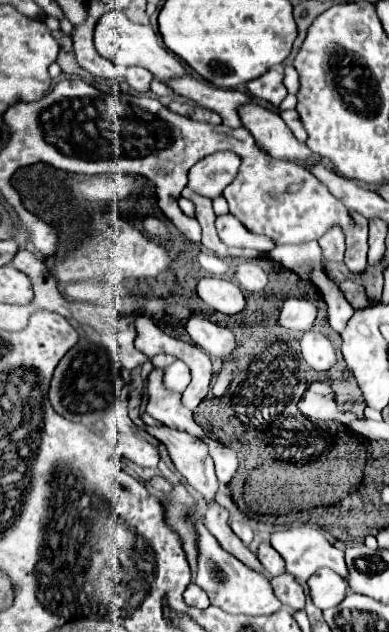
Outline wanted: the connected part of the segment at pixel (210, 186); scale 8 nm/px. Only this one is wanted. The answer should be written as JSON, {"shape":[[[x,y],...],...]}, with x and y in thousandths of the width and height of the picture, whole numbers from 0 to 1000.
{"shape":[[[560,239],[514,252],[483,274],[483,296],[524,312],[571,309],[576,296],[612,274],[617,252],[596,239]]]}

